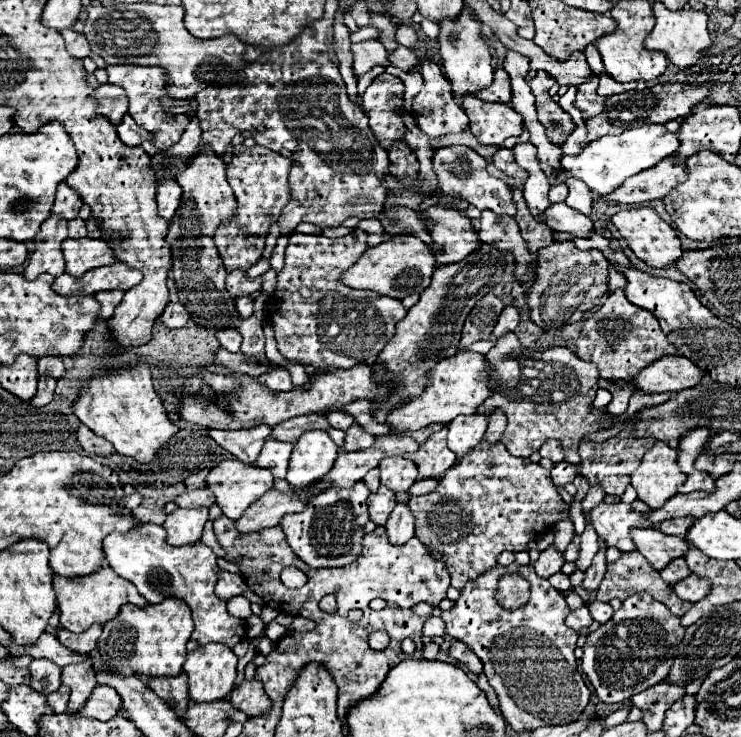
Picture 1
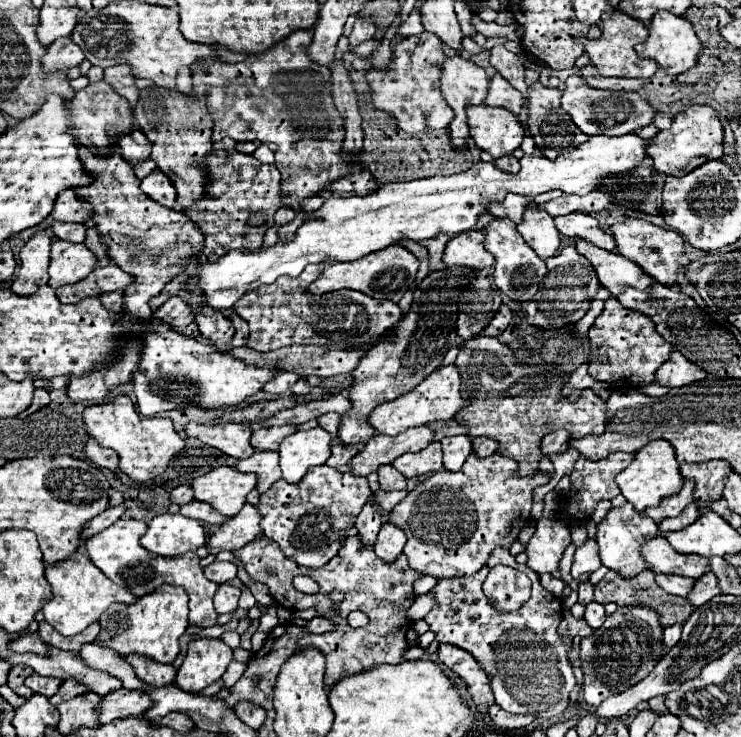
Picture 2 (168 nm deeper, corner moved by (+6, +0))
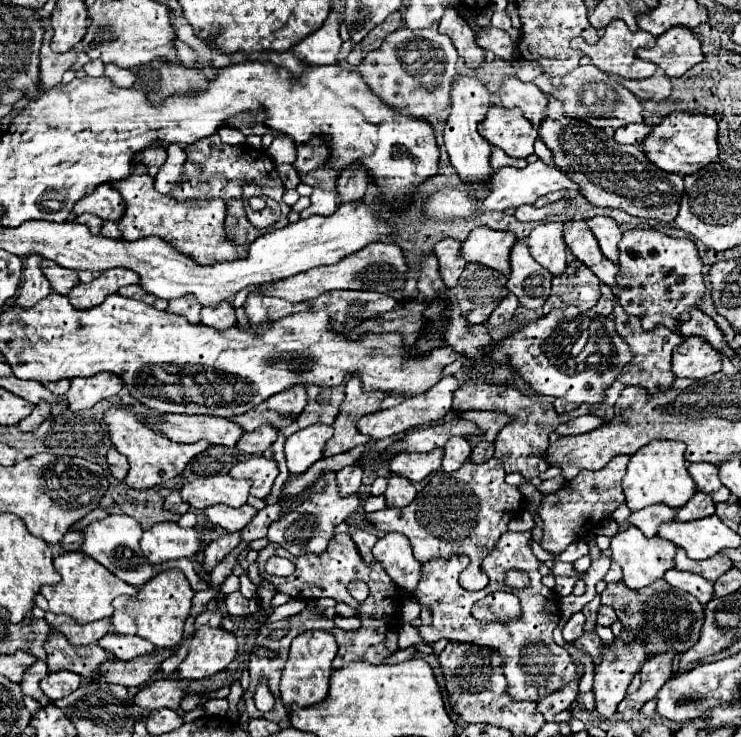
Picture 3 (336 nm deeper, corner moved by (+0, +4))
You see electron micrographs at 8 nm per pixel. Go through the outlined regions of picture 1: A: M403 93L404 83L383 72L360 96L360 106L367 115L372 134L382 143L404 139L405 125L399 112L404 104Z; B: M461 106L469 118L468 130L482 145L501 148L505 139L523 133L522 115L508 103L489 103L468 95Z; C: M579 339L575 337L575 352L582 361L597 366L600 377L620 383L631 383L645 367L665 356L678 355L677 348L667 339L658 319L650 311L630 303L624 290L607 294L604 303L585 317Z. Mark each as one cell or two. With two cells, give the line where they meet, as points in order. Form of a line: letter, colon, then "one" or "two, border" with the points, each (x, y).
A: one
B: one
C: one

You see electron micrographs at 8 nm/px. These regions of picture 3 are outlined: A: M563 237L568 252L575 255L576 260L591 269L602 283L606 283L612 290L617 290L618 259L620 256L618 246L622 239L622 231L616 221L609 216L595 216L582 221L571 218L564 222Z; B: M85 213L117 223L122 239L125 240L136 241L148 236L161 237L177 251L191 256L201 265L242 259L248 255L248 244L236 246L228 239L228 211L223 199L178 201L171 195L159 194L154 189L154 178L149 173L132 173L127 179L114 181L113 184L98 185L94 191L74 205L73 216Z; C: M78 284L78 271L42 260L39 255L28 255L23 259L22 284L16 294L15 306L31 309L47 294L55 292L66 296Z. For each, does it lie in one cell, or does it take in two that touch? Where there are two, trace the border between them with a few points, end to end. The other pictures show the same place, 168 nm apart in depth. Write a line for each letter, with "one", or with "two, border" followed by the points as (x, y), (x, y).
A: two, border (586, 220), (586, 226), (596, 239), (600, 251), (617, 264)
B: two, border (112, 184), (122, 196), (124, 204), (123, 214), (118, 223)
C: two, border (42, 260), (39, 266), (52, 291)

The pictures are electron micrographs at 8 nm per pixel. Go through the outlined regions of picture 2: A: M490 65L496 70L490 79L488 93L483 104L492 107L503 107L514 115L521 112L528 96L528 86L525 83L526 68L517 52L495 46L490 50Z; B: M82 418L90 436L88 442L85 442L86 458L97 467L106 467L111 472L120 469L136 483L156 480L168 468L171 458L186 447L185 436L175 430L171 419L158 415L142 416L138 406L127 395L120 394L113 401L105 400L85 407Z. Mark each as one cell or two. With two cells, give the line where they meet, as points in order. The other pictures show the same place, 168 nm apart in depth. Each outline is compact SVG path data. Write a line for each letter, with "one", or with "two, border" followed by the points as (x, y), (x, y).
A: two, border (496, 72), (514, 86), (525, 98)
B: two, border (90, 438), (116, 452), (119, 459), (119, 468)

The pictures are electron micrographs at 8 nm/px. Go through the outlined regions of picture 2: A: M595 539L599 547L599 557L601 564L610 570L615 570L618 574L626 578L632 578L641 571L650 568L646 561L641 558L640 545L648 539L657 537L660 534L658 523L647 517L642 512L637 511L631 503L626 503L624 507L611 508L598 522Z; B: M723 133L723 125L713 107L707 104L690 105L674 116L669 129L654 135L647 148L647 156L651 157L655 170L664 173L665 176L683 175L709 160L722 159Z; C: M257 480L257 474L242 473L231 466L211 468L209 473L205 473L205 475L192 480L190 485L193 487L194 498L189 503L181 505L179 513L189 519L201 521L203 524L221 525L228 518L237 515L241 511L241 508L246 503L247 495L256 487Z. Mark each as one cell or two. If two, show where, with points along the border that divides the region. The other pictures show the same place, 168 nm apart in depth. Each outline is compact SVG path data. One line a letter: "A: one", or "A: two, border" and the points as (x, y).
A: one
B: one
C: two, border (193, 498), (207, 502), (224, 516), (228, 517)

